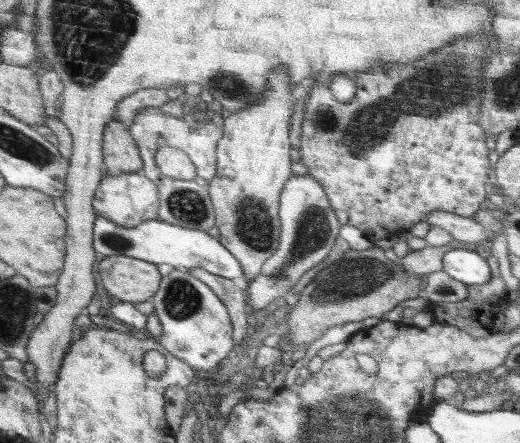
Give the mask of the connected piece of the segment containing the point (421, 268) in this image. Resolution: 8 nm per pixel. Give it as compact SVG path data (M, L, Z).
M454 239L441 247L425 246L420 250L409 252L399 259L400 266L410 275L421 275L425 278L428 274L441 269L441 259L450 249L472 249L471 244Z

